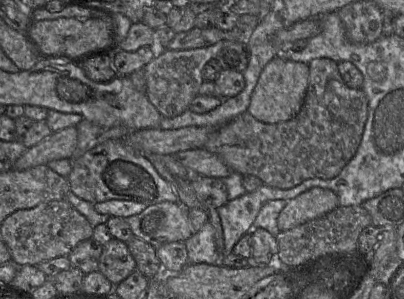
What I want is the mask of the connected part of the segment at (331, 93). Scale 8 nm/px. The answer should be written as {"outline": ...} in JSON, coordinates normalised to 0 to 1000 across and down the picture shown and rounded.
{"outline":[[[817,194],[775,197],[765,214],[765,271],[750,351],[723,398],[691,411],[639,405],[611,371],[522,445],[502,495],[537,518],[574,575],[629,585],[668,625],[718,632],[770,595],[822,599],[876,525],[894,478],[911,391],[911,328],[896,298],[861,291],[834,207]]]}

